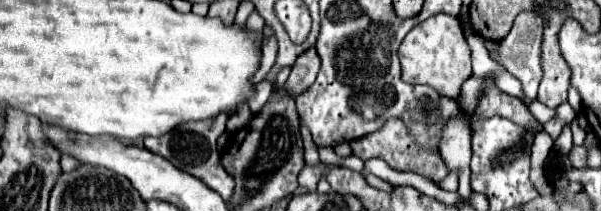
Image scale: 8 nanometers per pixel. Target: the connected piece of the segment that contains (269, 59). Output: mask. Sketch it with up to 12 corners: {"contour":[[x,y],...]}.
{"contour":[[267,25],[261,64],[251,82],[261,82],[277,56],[277,39]]}

